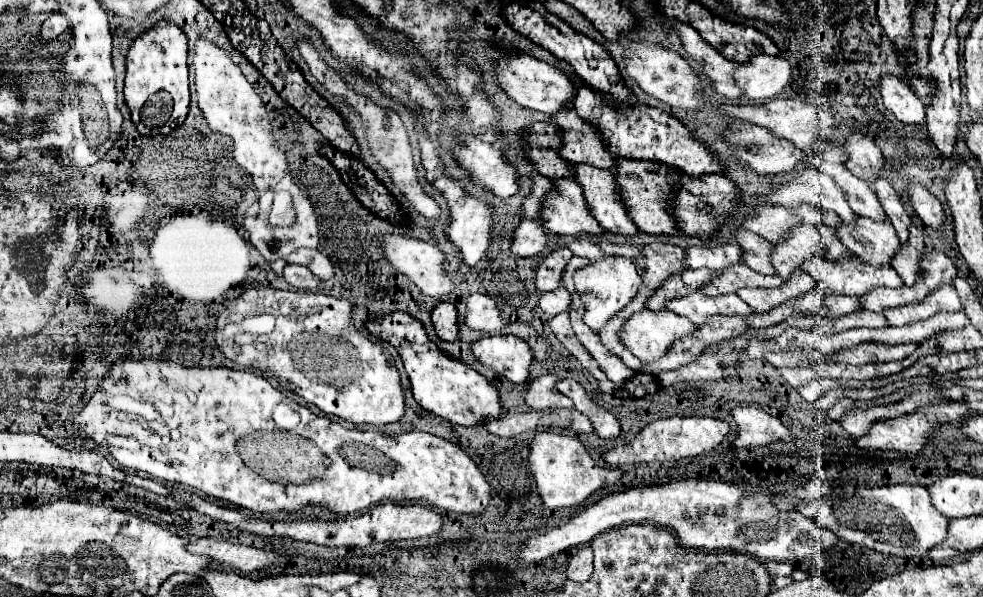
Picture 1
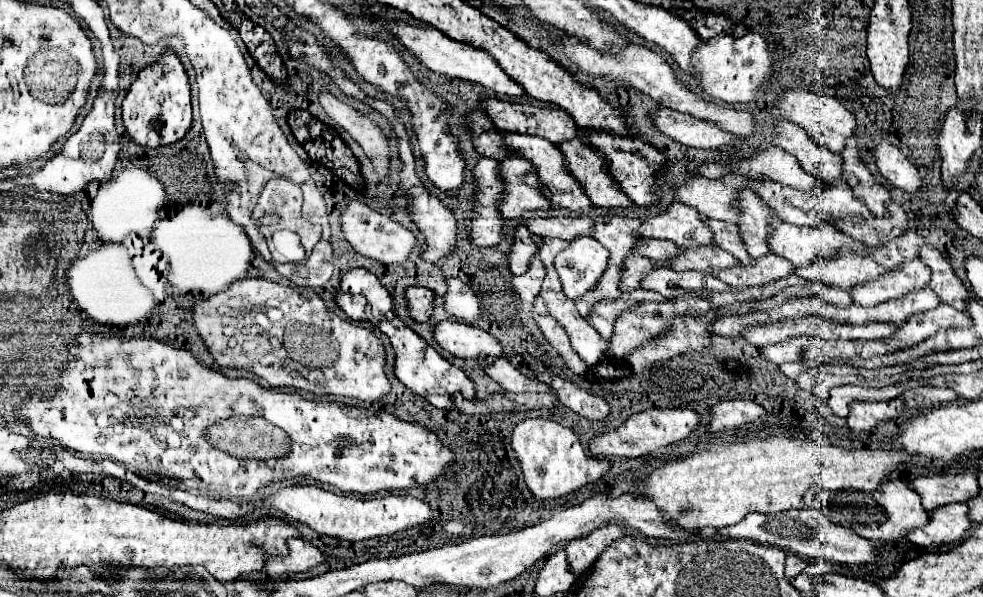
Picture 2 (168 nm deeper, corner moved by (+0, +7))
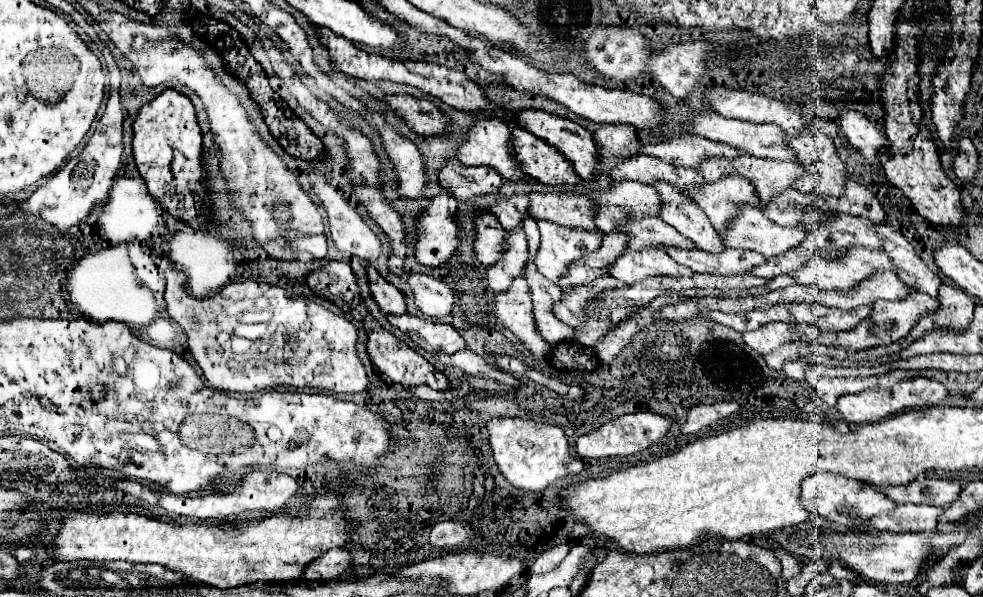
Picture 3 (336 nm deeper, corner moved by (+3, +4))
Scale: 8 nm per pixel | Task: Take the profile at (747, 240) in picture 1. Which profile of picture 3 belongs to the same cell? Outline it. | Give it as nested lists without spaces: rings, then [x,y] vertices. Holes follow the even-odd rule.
[[[654,184],[654,188],[664,200],[664,206],[660,210],[660,218],[664,222],[674,226],[690,240],[696,240],[696,244],[700,244],[700,248],[706,252],[722,254],[726,250],[726,244],[712,228],[708,216],[704,216],[704,212],[692,202],[692,198],[684,196],[682,192],[678,192],[678,188],[670,184]]]

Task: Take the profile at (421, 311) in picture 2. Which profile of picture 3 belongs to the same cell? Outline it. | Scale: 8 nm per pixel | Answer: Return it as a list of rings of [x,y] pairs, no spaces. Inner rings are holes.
[[[368,266],[368,278],[370,278],[370,290],[374,294],[374,300],[378,302],[382,312],[394,316],[406,314],[406,296],[396,286],[386,282],[374,266]]]

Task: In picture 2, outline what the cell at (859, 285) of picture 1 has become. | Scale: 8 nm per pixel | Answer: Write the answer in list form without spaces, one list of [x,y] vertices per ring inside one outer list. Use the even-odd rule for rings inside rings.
[[[775,217],[775,221],[771,221],[771,233],[767,235],[767,245],[771,247],[771,253],[775,255],[781,255],[785,257],[787,261],[791,261],[795,267],[799,265],[807,265],[811,261],[815,261],[817,257],[833,257],[835,253],[839,253],[841,249],[849,247],[849,249],[855,249],[855,251],[863,251],[865,247],[843,235],[841,231],[837,231],[833,225],[827,225],[827,223],[821,223],[821,227],[799,227],[799,225],[791,225],[791,223],[785,223],[781,219]]]

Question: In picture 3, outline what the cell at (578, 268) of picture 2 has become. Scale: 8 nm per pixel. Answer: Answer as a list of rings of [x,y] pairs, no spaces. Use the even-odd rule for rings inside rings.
[[[538,220],[538,230],[540,252],[536,256],[536,268],[554,284],[558,284],[558,280],[568,272],[570,264],[602,246],[602,236],[598,234],[576,232],[574,228],[564,228],[548,220]]]

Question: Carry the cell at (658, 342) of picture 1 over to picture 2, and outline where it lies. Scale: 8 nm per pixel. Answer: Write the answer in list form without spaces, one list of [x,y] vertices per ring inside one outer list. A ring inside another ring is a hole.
[[[639,287],[635,291],[623,291],[621,297],[615,299],[615,301],[599,301],[599,303],[595,303],[593,309],[591,309],[591,315],[587,317],[587,321],[589,321],[589,325],[593,329],[599,331],[599,335],[603,339],[609,339],[611,333],[613,333],[615,319],[629,307],[629,303],[651,301],[651,299],[653,301],[663,301],[663,295],[651,293],[649,289],[643,289],[643,287]]]

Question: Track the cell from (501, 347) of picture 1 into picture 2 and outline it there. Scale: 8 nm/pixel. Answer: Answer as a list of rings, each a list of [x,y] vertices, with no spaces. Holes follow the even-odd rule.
[[[441,321],[433,325],[433,337],[441,349],[461,359],[491,363],[501,355],[501,345],[491,333],[461,321]]]

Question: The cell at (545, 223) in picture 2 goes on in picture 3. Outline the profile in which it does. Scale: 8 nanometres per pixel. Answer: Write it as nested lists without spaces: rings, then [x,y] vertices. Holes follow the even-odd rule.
[[[512,196],[512,198],[502,198],[498,200],[498,204],[492,208],[492,214],[500,220],[500,224],[504,224],[504,228],[516,230],[522,228],[524,218],[530,218],[530,200],[528,196]]]

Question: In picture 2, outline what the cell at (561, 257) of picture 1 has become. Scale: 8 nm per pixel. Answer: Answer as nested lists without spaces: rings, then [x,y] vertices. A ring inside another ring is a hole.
[[[515,227],[515,237],[513,237],[513,245],[509,249],[509,271],[513,275],[521,275],[527,271],[531,257],[537,253],[541,243],[541,237],[535,237],[531,233],[527,233],[527,229]]]

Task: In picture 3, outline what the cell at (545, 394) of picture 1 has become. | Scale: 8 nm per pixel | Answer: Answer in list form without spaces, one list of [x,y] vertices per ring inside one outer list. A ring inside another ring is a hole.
[[[460,350],[456,354],[436,354],[440,358],[440,362],[462,368],[468,376],[478,376],[478,378],[492,378],[496,382],[502,382],[500,374],[478,354],[474,354],[472,350]]]

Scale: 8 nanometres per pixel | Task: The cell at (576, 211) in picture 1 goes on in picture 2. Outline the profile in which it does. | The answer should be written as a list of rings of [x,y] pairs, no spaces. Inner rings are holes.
[[[505,157],[499,161],[499,175],[503,179],[503,197],[499,209],[503,217],[519,219],[527,209],[555,207],[539,191],[539,177],[529,161],[519,157]]]

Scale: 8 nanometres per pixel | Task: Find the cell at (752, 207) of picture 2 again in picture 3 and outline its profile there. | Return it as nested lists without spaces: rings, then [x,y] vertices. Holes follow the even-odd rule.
[[[726,176],[724,180],[702,184],[696,190],[690,188],[684,194],[706,212],[716,232],[726,232],[734,216],[740,214],[742,206],[758,206],[752,184],[748,184],[742,176]]]

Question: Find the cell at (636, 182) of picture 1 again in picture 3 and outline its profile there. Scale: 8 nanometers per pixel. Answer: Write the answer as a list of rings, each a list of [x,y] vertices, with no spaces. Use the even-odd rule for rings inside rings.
[[[512,128],[512,144],[520,170],[534,180],[558,188],[580,184],[580,176],[572,170],[572,164],[564,160],[566,156],[562,156],[550,144],[544,144],[544,140],[532,132],[524,128]]]

